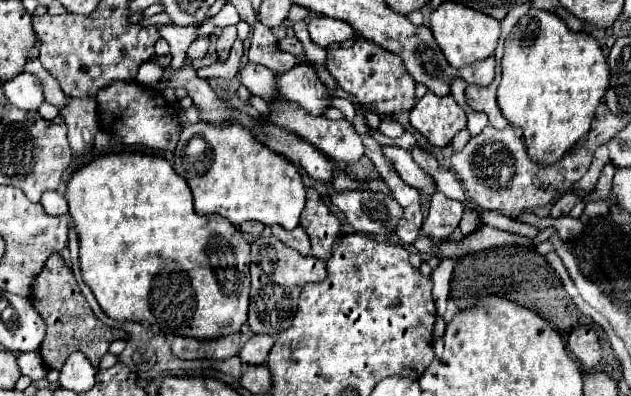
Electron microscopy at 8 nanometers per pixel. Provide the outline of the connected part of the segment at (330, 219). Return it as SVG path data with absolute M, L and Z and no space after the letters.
M307 188L307 206L301 214L301 226L311 240L311 256L327 260L335 238L343 232L339 218L325 206L315 188Z

